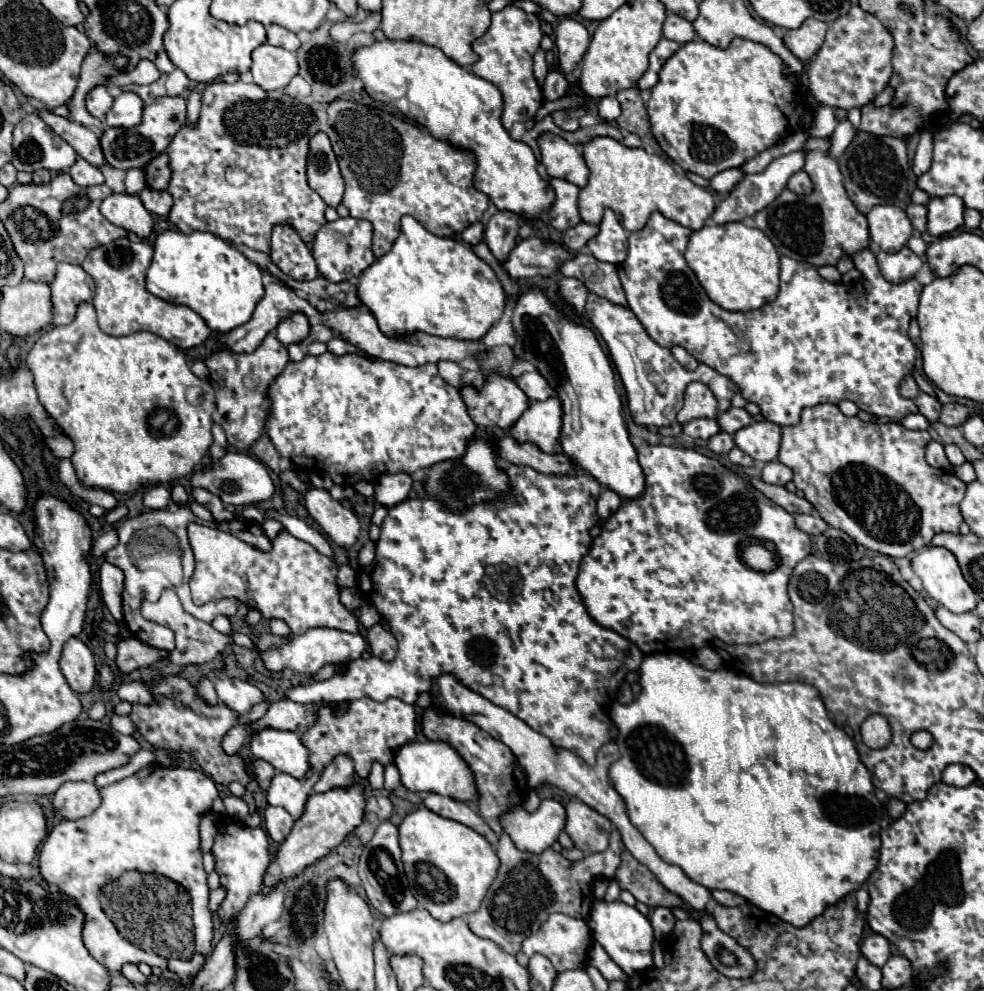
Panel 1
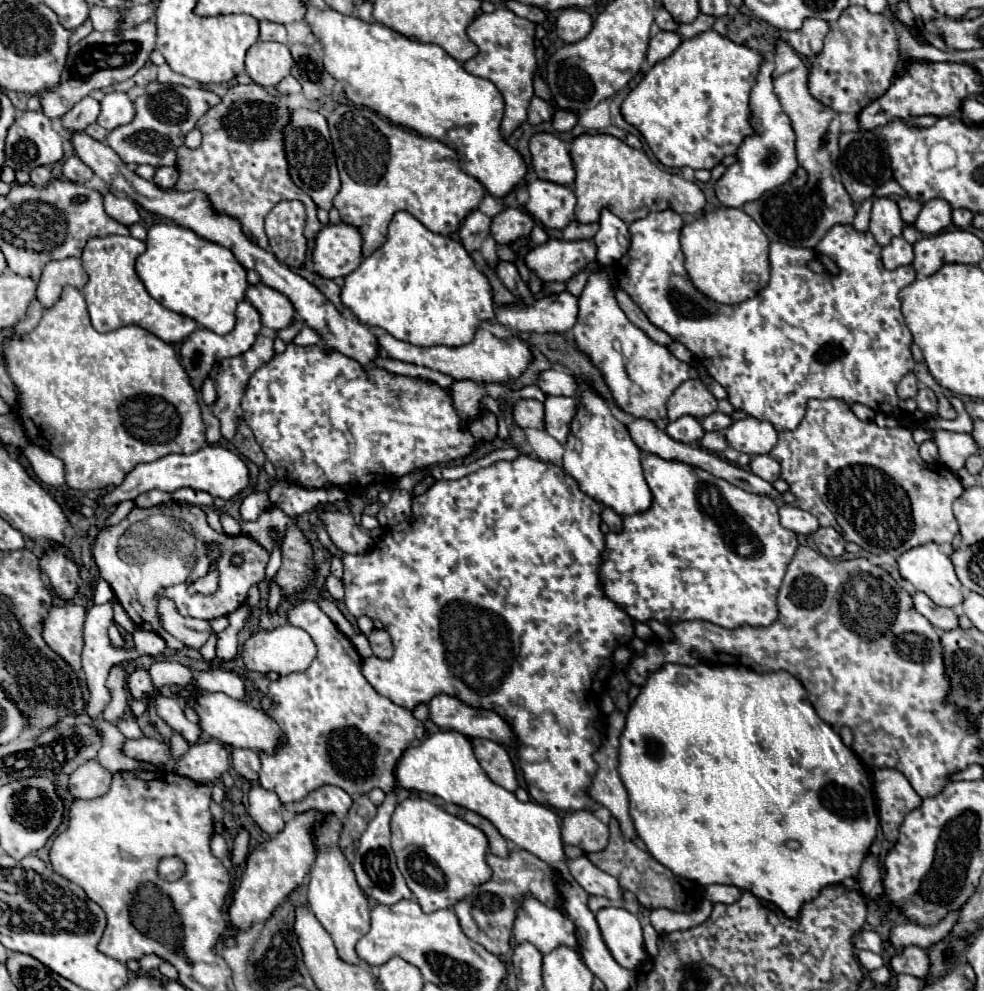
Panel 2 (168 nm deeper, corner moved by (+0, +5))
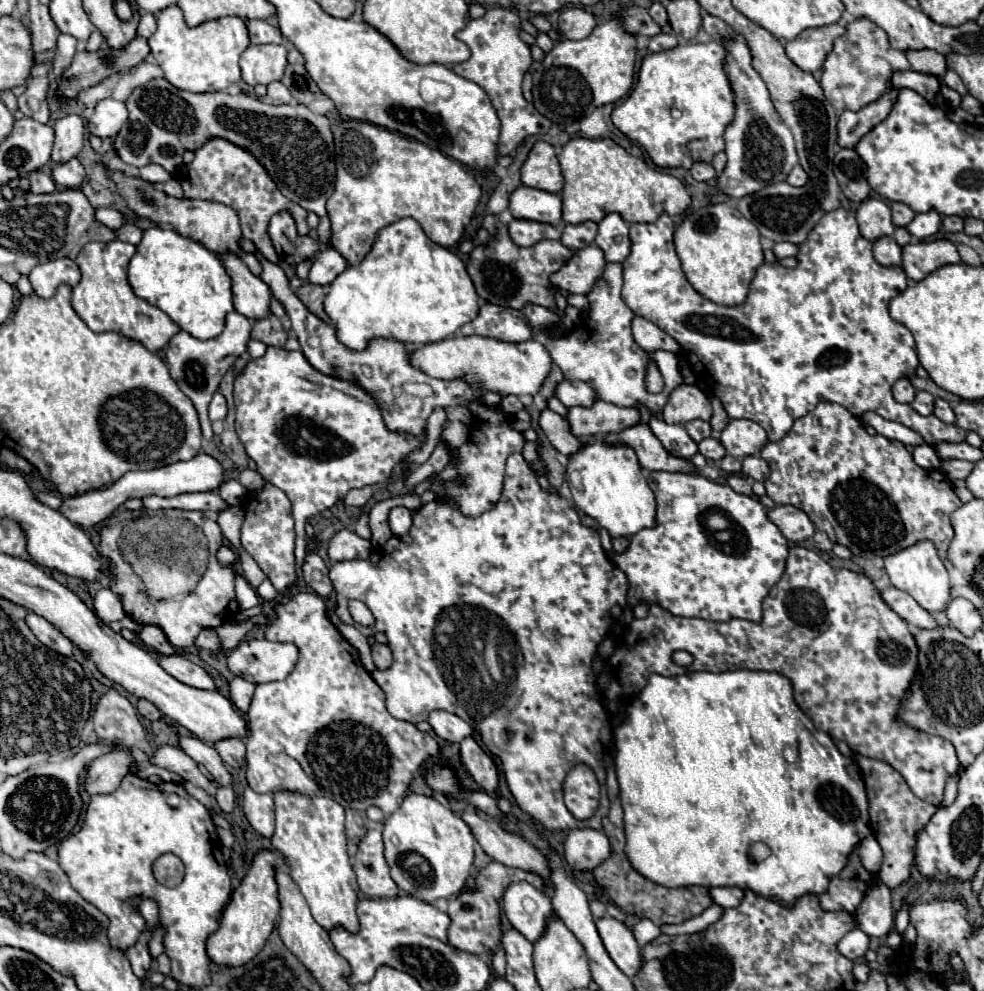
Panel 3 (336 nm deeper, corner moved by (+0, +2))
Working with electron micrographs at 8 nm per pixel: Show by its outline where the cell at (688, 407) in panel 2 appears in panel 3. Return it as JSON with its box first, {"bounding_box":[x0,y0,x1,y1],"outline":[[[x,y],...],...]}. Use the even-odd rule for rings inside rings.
{"bounding_box":[662,383,712,423],"outline":[[[682,383],[670,393],[662,415],[666,423],[688,423],[694,419],[710,421],[712,405],[696,385]]]}

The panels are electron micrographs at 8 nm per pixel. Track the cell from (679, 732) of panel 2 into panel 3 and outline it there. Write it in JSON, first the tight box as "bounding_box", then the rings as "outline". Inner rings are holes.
{"bounding_box":[614,671,870,905],"outline":[[[694,671],[678,677],[662,677],[662,675],[650,675],[646,687],[638,695],[634,703],[628,705],[624,719],[614,729],[614,741],[616,741],[616,777],[620,785],[620,801],[624,809],[624,833],[626,833],[626,857],[630,865],[648,881],[662,885],[662,887],[690,887],[690,885],[702,885],[702,887],[740,887],[740,889],[752,889],[754,893],[760,893],[764,897],[772,897],[784,905],[790,905],[796,901],[796,897],[802,897],[804,893],[824,893],[828,889],[828,883],[832,877],[836,877],[844,865],[846,855],[856,849],[856,845],[870,835],[868,825],[868,797],[864,789],[864,781],[860,777],[858,765],[850,757],[844,757],[832,739],[826,733],[820,733],[812,721],[800,711],[800,707],[794,703],[792,697],[792,685],[790,681],[780,673],[768,673],[768,671],[722,671],[722,673],[710,673],[710,671]],[[752,843],[764,843],[770,847],[770,857],[756,863],[752,855],[748,855],[748,849]]]}

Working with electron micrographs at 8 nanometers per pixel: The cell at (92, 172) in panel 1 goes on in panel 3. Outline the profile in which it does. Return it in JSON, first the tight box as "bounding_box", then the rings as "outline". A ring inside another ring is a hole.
{"bounding_box":[50,159,86,187],"outline":[[[72,159],[64,165],[56,165],[52,167],[50,171],[50,177],[60,185],[60,187],[80,187],[84,177],[86,177],[86,171],[82,167],[82,163],[78,159]]]}

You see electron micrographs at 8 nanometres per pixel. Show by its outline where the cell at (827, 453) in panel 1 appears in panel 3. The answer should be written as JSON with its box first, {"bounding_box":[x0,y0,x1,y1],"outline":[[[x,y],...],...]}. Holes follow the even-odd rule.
{"bounding_box":[760,401,962,557],"outline":[[[822,401],[818,403],[818,407],[814,411],[810,411],[808,415],[800,417],[794,421],[790,433],[776,441],[776,443],[766,443],[762,449],[760,449],[760,455],[762,459],[770,465],[770,477],[764,481],[764,487],[766,487],[766,495],[776,503],[776,505],[794,505],[802,511],[808,513],[808,509],[822,509],[822,517],[826,521],[830,521],[830,525],[834,527],[834,533],[836,533],[836,539],[840,545],[848,547],[852,551],[852,555],[860,555],[860,557],[888,557],[900,549],[906,549],[908,545],[914,545],[916,541],[932,541],[936,545],[936,549],[940,553],[944,553],[954,537],[952,533],[952,525],[950,525],[950,513],[956,511],[962,501],[956,497],[956,493],[952,491],[952,487],[948,485],[946,479],[928,479],[928,471],[926,469],[920,469],[914,461],[912,461],[912,455],[906,451],[906,447],[900,443],[900,441],[892,441],[892,439],[886,439],[882,435],[868,435],[866,429],[862,427],[862,423],[852,417],[842,405],[836,405],[836,403],[828,403],[828,401]]]}

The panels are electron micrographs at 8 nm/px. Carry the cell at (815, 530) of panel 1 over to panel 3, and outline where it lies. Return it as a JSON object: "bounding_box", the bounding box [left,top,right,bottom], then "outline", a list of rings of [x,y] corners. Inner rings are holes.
{"bounding_box":[768,505,816,543],"outline":[[[780,505],[774,509],[768,509],[768,519],[782,531],[782,535],[788,541],[794,541],[794,543],[812,537],[816,531],[810,517],[802,509],[792,505]]]}

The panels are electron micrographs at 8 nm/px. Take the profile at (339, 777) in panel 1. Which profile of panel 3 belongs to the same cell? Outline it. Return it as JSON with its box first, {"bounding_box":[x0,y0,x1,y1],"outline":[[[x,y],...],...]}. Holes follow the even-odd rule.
{"bounding_box":[270,791,358,933],"outline":[[[276,791],[274,805],[276,831],[270,837],[272,849],[282,855],[292,879],[308,901],[312,917],[324,929],[348,925],[348,931],[356,933],[358,885],[346,853],[344,809],[328,797],[306,797],[294,791]]]}

